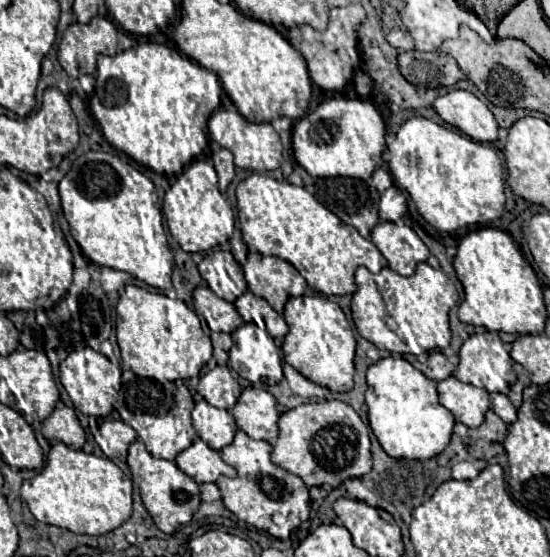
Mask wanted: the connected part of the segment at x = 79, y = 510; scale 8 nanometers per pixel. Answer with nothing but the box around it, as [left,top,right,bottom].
[21,442,131,536]

